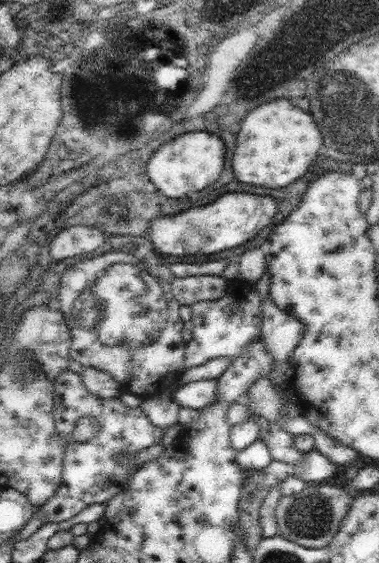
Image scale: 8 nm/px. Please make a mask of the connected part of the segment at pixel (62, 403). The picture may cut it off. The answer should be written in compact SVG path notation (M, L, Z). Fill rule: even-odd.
M68 368L55 378L53 391L56 433L66 441L66 446L61 485L54 496L36 508L36 511L43 514L46 523L70 520L91 504L107 504L114 496L124 493L138 468L126 463L116 463L114 455L137 454L149 446L158 444L166 433L166 429L150 423L141 405L131 408L125 406L119 397L101 399L90 394L81 375ZM82 417L92 417L100 425L96 436L85 442L72 438L76 423Z

